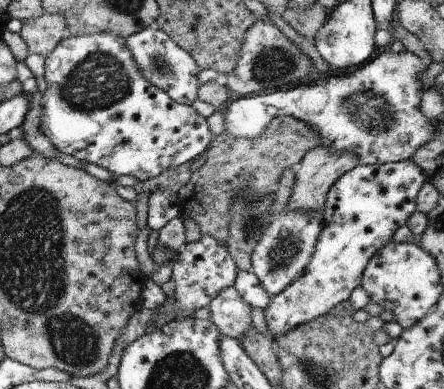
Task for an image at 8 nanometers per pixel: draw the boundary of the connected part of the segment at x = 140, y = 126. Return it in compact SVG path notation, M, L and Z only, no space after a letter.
M106 32L67 36L61 39L44 59L45 91L40 95L38 131L61 156L70 156L86 164L97 165L114 176L131 175L131 177L142 182L159 175L163 171L170 171L181 167L181 165L191 163L209 146L211 139L213 139L214 134L211 133L205 118L195 113L190 105L174 103L165 94L165 91L153 86L148 80L145 80L145 77L142 77L137 65L133 62L133 57L125 46L123 37L115 37L115 35Z

